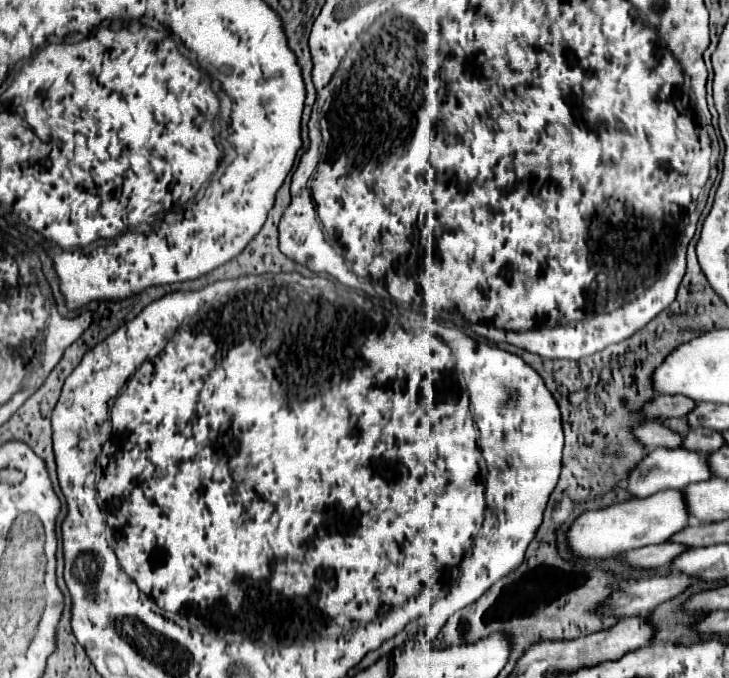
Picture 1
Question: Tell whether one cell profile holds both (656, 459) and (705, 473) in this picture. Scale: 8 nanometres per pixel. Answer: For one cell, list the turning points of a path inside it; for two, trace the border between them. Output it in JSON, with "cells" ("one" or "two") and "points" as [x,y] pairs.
{"cells":"one","points":[[681,463]]}

